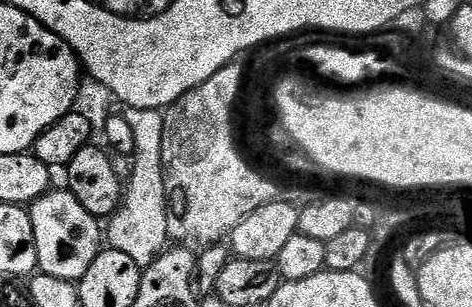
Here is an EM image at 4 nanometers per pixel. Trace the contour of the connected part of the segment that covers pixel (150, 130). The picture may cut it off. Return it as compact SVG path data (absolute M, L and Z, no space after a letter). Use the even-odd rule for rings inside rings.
M126 107L124 116L132 129L135 141L132 154L134 172L131 173L130 179L128 175L125 180L122 206L109 216L110 228L105 228L104 235L113 250L128 253L128 257L132 257L138 267L145 269L162 254L168 243L166 186L162 176L163 112L159 109Z

